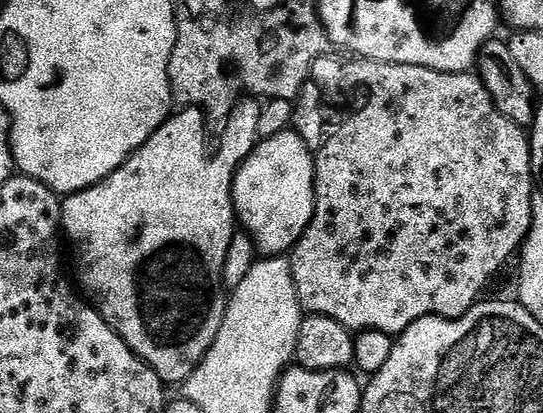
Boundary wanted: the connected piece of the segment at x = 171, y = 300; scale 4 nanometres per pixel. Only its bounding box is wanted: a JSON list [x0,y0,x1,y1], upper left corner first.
[61,107,236,385]

